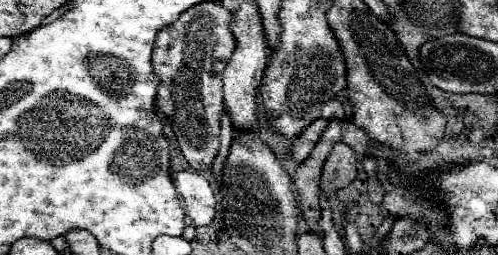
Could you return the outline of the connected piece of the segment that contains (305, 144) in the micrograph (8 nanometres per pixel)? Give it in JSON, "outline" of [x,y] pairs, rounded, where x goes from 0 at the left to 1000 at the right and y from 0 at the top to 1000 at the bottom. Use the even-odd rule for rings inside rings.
{"outline":[[[641,463],[641,471],[633,471],[633,478],[604,525],[604,541],[596,541],[596,549],[588,557],[588,620],[592,620],[592,627],[608,635],[612,620],[620,620],[620,604],[629,596],[637,549],[645,541],[653,494],[657,494],[657,471],[653,471],[653,463]]]}

